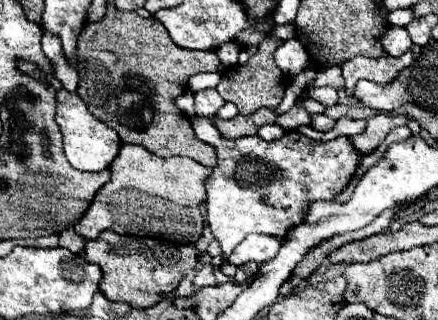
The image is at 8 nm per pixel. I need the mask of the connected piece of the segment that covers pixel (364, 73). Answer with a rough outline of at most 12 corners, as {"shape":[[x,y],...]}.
{"shape":[[414,54],[394,57],[354,57],[342,65],[346,95],[352,97],[356,81],[370,79],[388,85]]}

